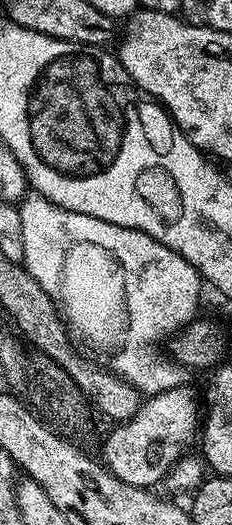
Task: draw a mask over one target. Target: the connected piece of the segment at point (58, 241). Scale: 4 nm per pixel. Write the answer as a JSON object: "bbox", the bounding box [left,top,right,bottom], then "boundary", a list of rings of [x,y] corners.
{"bbox":[17,190,204,393],"boundary":[[[33,190],[27,191],[17,209],[24,233],[22,263],[28,274],[48,290],[64,313],[69,331],[82,339],[81,347],[111,376],[126,380],[139,393],[166,392],[185,385],[187,369],[167,355],[164,345],[199,315],[198,295],[204,289],[204,281],[197,270],[148,234],[64,210]]]}

